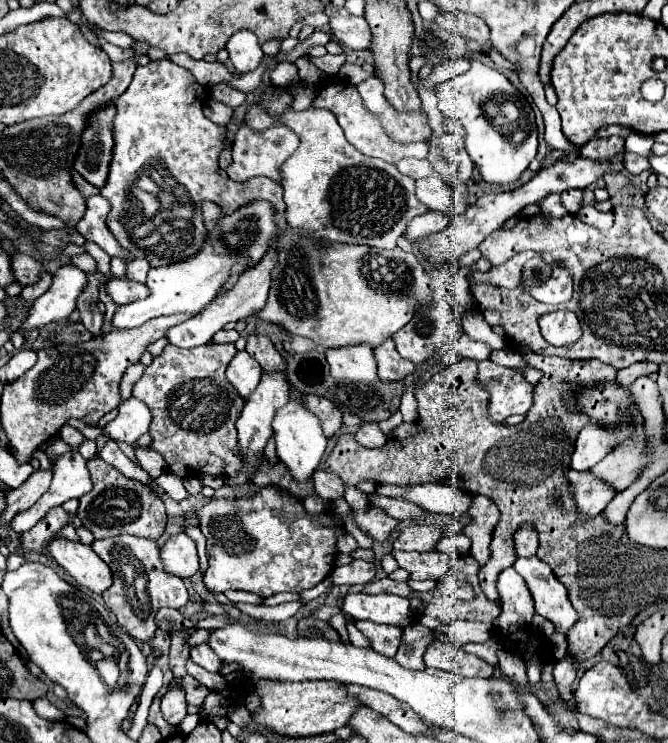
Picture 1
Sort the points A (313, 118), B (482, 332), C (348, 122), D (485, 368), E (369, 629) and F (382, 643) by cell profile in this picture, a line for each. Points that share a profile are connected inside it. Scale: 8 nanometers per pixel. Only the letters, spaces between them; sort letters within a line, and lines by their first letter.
A
B
C
D
E F

